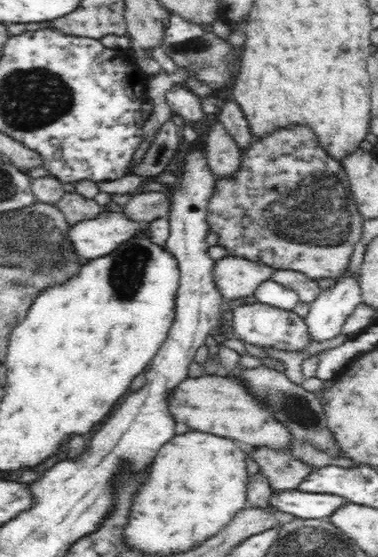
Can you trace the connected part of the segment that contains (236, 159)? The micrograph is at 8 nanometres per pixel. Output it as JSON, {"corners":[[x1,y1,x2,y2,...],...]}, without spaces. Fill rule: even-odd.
{"corners":[[221,122,215,123,207,131,205,143,207,162,212,173,218,177,233,177,235,173,239,173,241,152]]}

